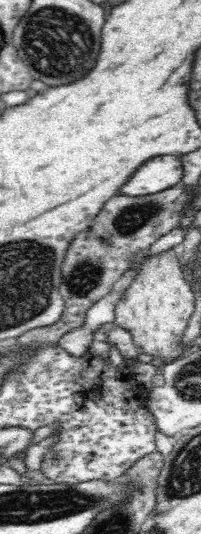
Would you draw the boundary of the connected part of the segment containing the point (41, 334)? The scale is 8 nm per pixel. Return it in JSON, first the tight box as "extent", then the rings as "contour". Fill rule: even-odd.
{"extent":[16,187,185,345],"contour":[[[172,187],[147,196],[113,195],[95,215],[93,226],[85,232],[79,232],[67,248],[61,266],[63,276],[60,292],[66,305],[61,320],[17,337],[16,343],[40,341],[54,345],[63,334],[81,326],[86,313],[112,292],[115,281],[124,272],[133,268],[137,256],[142,255],[158,238],[179,226],[177,221],[185,205],[183,187]]]}

